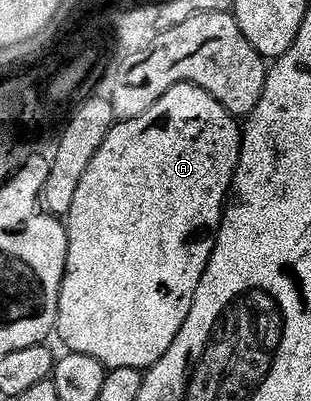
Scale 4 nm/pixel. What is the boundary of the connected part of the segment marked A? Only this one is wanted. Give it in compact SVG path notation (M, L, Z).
M179 83L174 85L174 89L170 89L165 95L158 100L152 108L146 113L142 113L133 119L126 119L117 122L110 129L110 133L102 141L102 145L98 149L98 153L94 153L94 161L90 161L90 165L86 169L86 173L82 176L82 182L78 184L78 193L74 193L74 205L70 205L66 216L66 226L68 229L68 256L66 257L66 269L64 270L64 280L60 286L60 296L58 297L58 317L54 328L55 334L60 334L60 339L65 343L67 350L71 353L82 353L86 357L94 357L94 361L98 361L106 369L134 369L135 371L144 371L150 368L161 359L166 353L166 349L170 349L170 345L174 345L174 337L178 337L178 333L182 329L182 325L186 325L186 317L190 317L190 305L194 305L194 293L198 293L198 281L202 281L202 273L206 273L210 257L214 253L214 245L216 244L216 235L220 232L220 222L226 210L226 204L230 198L232 190L232 178L236 175L236 166L240 160L240 140L242 138L242 127L238 122L237 116L231 115L223 105L214 97L210 97L210 93L206 93L206 89L195 87L192 83Z

